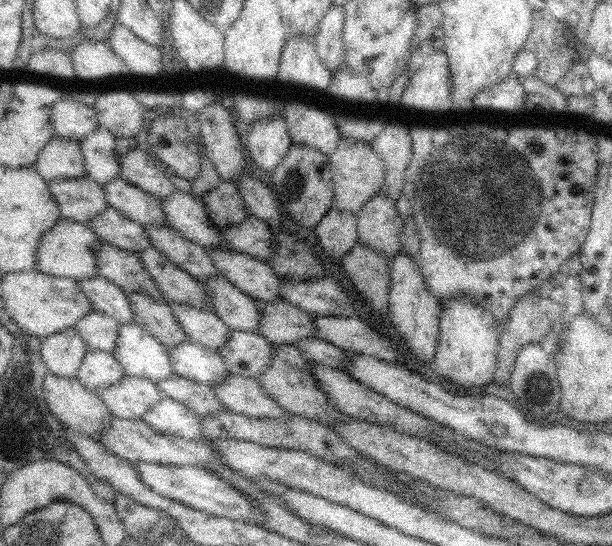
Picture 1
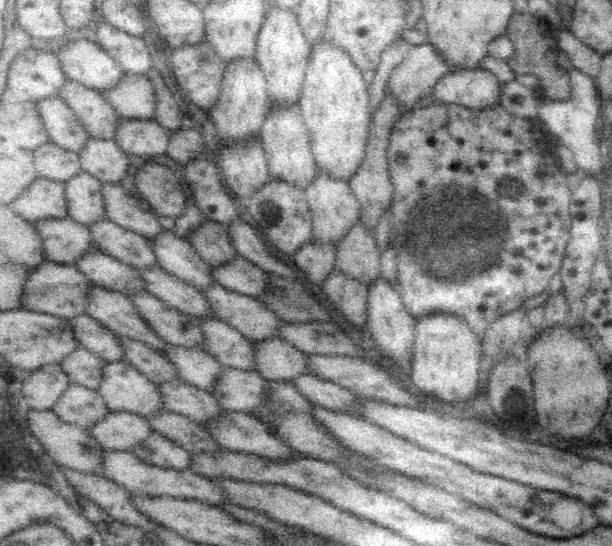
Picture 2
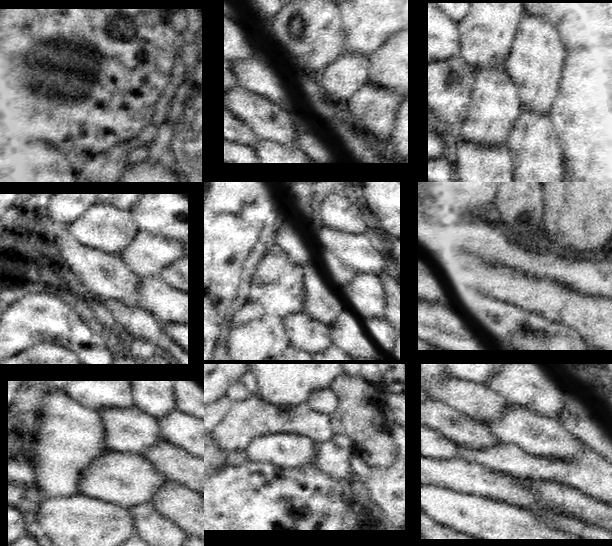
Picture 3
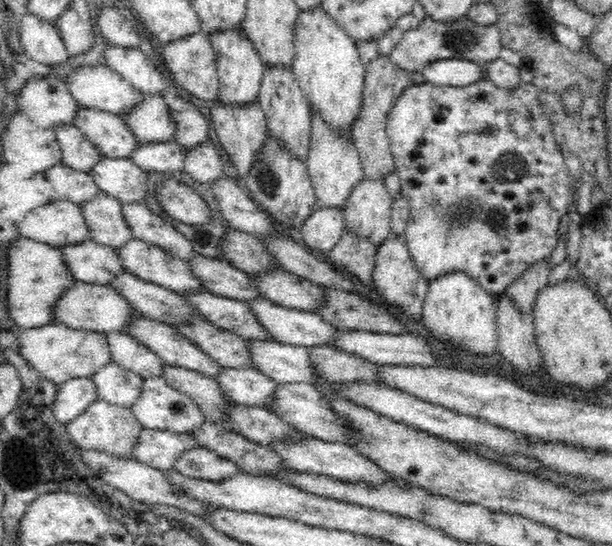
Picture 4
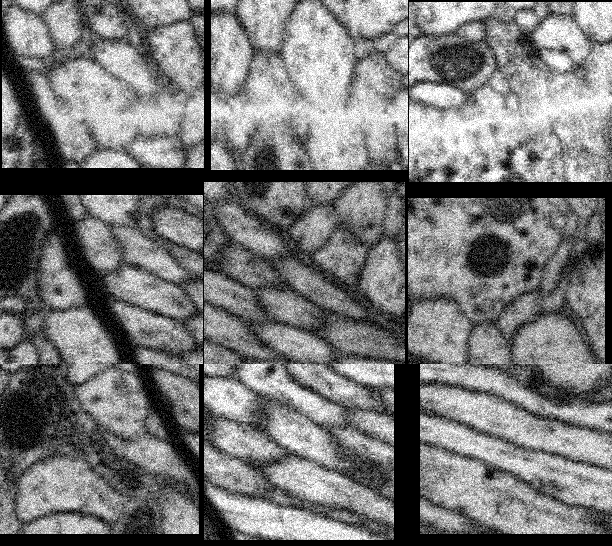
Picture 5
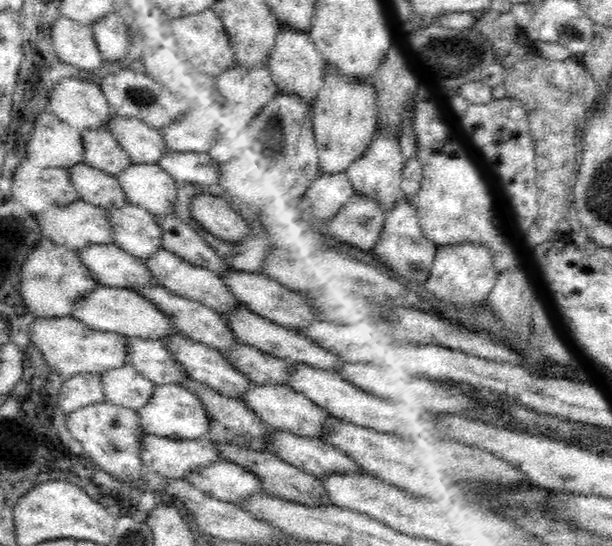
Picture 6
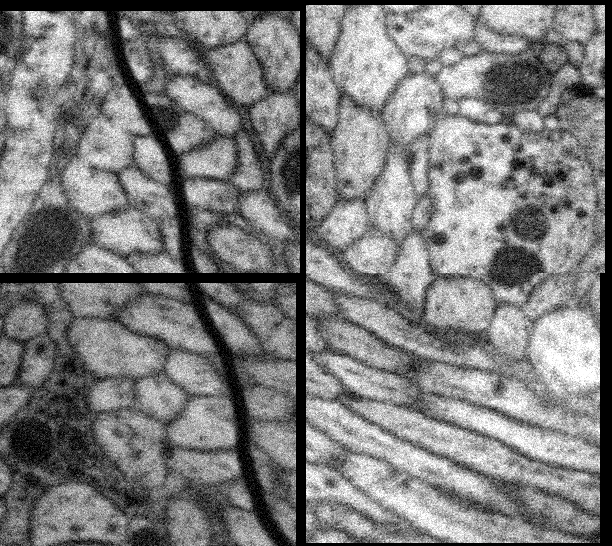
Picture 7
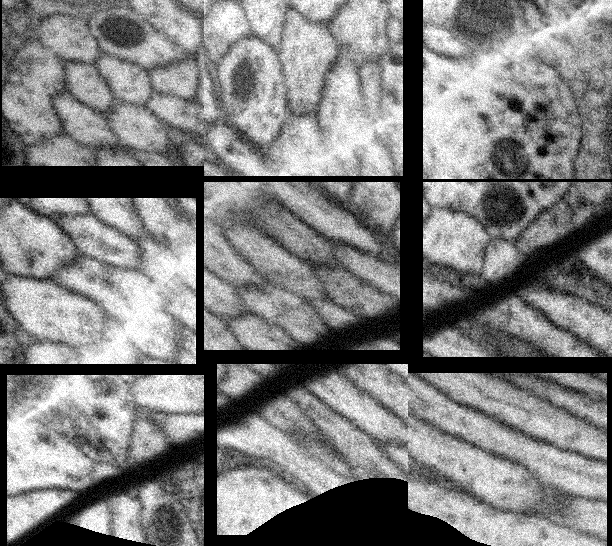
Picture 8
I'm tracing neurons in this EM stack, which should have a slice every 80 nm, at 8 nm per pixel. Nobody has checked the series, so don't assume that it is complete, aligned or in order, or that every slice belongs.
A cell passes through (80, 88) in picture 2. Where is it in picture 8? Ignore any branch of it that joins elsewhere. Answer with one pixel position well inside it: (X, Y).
(129, 83)

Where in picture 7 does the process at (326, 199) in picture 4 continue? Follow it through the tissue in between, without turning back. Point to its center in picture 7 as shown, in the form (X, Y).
(361, 145)

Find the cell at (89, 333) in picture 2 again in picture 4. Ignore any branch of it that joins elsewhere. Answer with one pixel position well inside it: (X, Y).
(124, 351)

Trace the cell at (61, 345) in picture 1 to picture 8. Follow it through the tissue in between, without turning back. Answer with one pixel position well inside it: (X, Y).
(45, 359)

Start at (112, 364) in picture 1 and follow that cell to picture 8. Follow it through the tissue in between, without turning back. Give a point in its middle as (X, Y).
(100, 395)

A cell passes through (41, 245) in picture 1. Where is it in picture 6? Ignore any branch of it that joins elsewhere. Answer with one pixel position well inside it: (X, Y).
(119, 310)

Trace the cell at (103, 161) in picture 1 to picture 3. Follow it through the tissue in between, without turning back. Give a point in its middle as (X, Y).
(152, 385)

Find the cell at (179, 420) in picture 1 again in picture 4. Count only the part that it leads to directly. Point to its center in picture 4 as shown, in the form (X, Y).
(199, 463)

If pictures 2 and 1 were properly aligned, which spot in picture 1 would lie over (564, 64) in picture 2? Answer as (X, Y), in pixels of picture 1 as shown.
(584, 72)

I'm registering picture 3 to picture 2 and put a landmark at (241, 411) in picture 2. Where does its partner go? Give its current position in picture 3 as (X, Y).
(502, 394)

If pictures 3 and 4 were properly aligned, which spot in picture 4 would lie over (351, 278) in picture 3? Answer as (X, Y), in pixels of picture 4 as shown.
(126, 94)

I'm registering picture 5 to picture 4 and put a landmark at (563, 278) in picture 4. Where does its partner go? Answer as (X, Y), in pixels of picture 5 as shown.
(549, 320)

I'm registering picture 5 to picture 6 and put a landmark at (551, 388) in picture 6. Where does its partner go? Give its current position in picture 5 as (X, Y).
(552, 397)

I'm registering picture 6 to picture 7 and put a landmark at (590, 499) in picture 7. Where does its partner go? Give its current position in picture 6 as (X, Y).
(599, 450)

